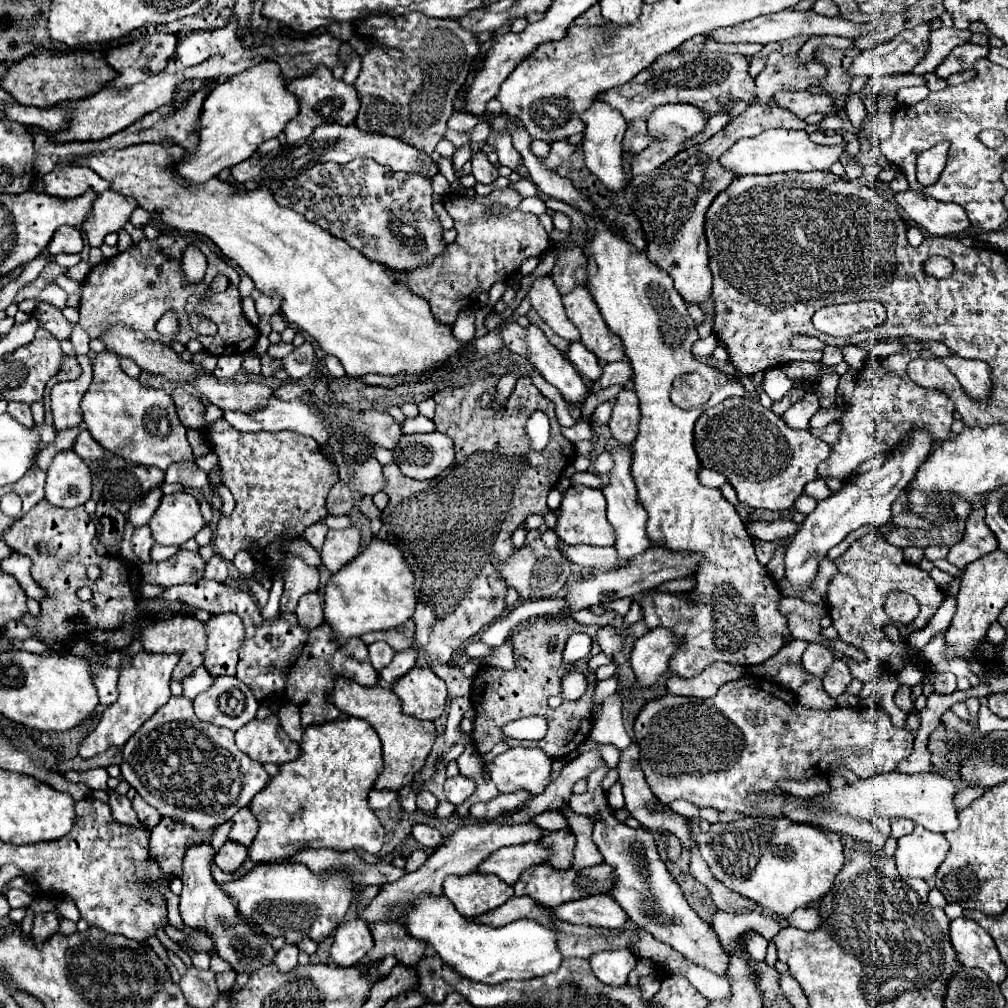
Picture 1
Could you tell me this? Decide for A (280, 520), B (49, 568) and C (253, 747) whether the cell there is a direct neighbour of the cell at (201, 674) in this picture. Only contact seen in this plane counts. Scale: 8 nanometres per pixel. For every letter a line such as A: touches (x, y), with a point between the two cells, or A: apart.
A: apart
B: touches (191, 672)
C: apart

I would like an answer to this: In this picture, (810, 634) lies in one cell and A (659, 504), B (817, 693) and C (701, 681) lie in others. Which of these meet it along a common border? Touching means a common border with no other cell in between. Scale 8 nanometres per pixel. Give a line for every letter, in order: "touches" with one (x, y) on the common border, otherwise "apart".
A: touches (785, 617)
B: apart
C: apart

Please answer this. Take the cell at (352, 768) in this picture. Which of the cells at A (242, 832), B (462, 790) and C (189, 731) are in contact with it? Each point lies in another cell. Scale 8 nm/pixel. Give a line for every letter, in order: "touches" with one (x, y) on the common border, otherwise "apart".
A: touches (257, 823)
B: apart
C: touches (259, 791)

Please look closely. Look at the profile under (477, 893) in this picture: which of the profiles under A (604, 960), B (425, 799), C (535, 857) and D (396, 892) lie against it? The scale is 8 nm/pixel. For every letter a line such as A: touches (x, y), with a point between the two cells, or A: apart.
A: apart
B: apart
C: touches (497, 877)
D: touches (455, 875)

